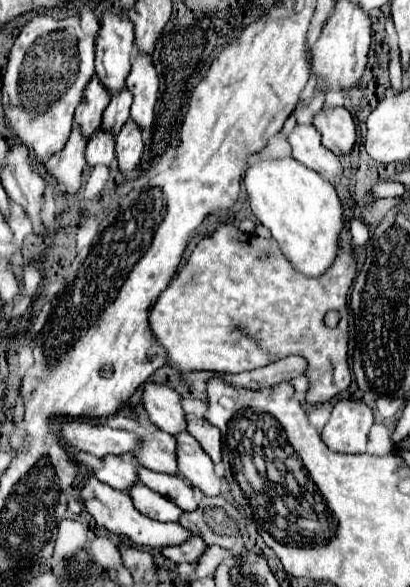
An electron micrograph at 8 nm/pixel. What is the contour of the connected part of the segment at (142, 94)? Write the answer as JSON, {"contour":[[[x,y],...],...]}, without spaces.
{"contour":[[[134,52],[132,70],[126,78],[126,86],[134,94],[132,118],[140,128],[150,128],[154,120],[154,104],[158,98],[158,74],[152,64],[152,56],[146,52]]]}

